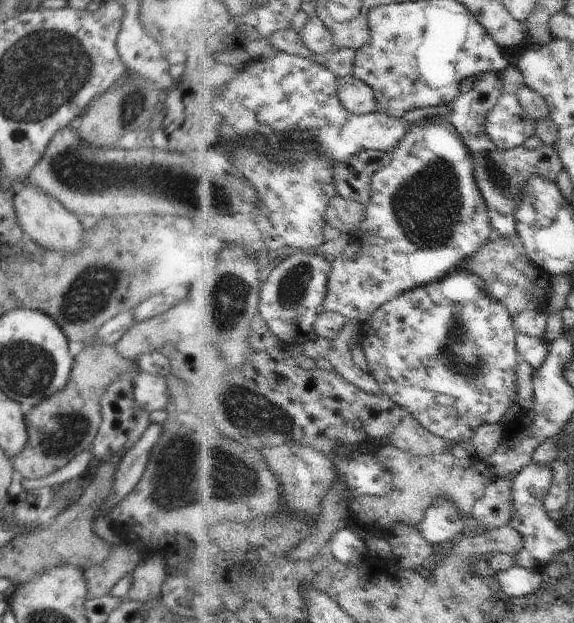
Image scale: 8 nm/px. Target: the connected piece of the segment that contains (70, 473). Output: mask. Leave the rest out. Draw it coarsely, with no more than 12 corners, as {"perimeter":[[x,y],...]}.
{"perimeter":[[83,451],[44,478],[24,479],[24,490],[62,485],[81,478],[90,465]]}

